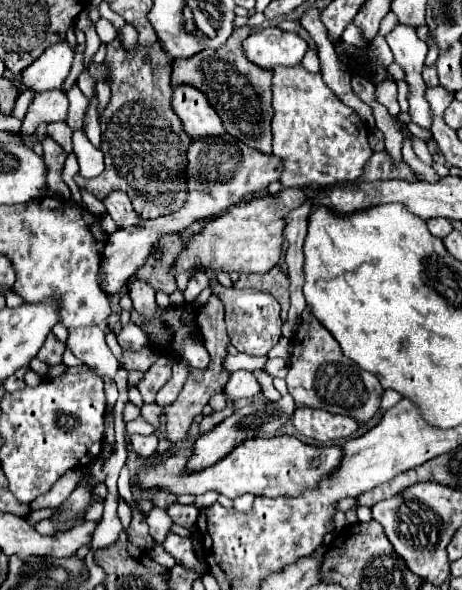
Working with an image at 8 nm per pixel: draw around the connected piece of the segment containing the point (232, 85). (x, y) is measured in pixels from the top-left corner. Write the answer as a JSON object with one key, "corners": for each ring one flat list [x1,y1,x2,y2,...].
{"corners":[[240,27,232,37,218,49,204,49,202,53,186,59,174,61,172,65,172,85,188,83,200,89,214,111,220,115,226,131,240,143,270,155,272,153,272,73,258,69,250,63,242,51,242,41,250,33,250,27]]}

